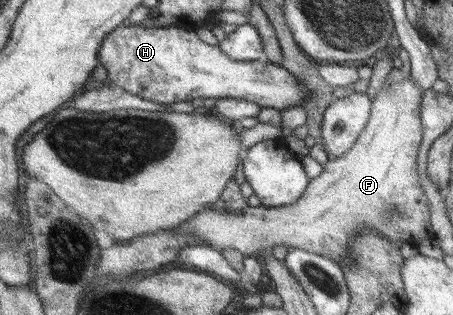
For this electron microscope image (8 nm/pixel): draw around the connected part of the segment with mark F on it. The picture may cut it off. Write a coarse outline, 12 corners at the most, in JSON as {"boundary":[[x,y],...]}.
{"boundary":[[386,80],[370,122],[297,202],[207,208],[174,230],[258,259],[341,264],[364,228],[432,238],[421,92]]}

